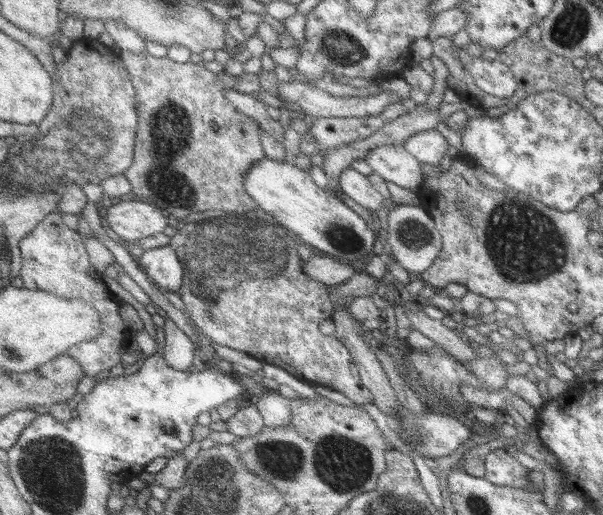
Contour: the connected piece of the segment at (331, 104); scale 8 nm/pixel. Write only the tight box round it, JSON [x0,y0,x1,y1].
[277,80,401,118]

